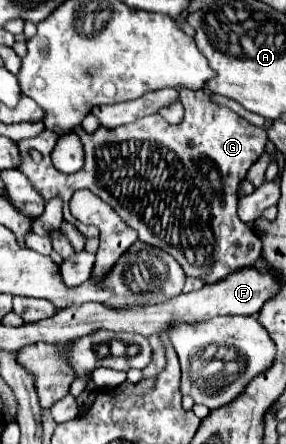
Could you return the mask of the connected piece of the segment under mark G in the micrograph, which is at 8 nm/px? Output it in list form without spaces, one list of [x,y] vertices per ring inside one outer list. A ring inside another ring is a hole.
[[[180,89],[180,103],[186,109],[184,121],[180,125],[170,125],[166,119],[162,119],[156,113],[144,117],[142,121],[122,125],[118,129],[98,127],[92,135],[88,135],[88,163],[74,175],[60,175],[58,171],[54,171],[50,155],[59,136],[48,129],[44,129],[40,135],[32,139],[22,139],[16,143],[18,151],[22,153],[20,167],[46,203],[54,197],[62,199],[64,219],[76,225],[84,237],[94,237],[96,235],[94,227],[82,225],[68,211],[68,201],[72,193],[78,189],[90,189],[108,205],[112,205],[112,209],[120,215],[120,219],[138,233],[140,241],[164,249],[166,253],[172,253],[172,257],[184,267],[184,273],[188,277],[198,277],[206,281],[206,285],[214,285],[234,271],[252,267],[260,259],[262,243],[252,231],[252,227],[240,221],[236,207],[238,207],[240,181],[246,177],[250,165],[262,155],[268,137],[260,127],[248,123],[244,117],[236,115],[228,107],[218,107],[214,101],[210,101],[210,97],[204,91],[194,93],[190,89]],[[30,149],[38,149],[44,155],[42,163],[34,163],[30,159],[28,155]],[[160,221],[178,221],[178,229],[168,229],[168,227],[158,229]]]

